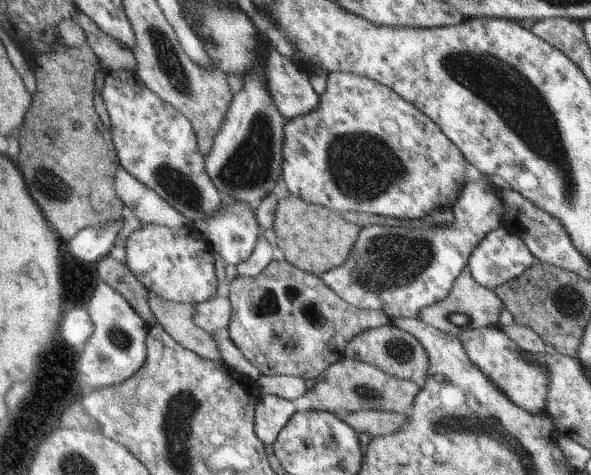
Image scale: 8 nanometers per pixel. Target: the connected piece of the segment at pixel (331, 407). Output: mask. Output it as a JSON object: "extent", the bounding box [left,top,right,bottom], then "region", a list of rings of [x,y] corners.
{"extent":[305,357,421,415],"region":[[[345,357],[337,362],[336,367],[330,367],[330,374],[319,380],[318,385],[305,396],[311,402],[311,409],[316,411],[329,411],[335,414],[337,408],[344,408],[350,413],[376,410],[410,415],[420,390],[421,386],[416,382],[397,378],[359,359]]]}

